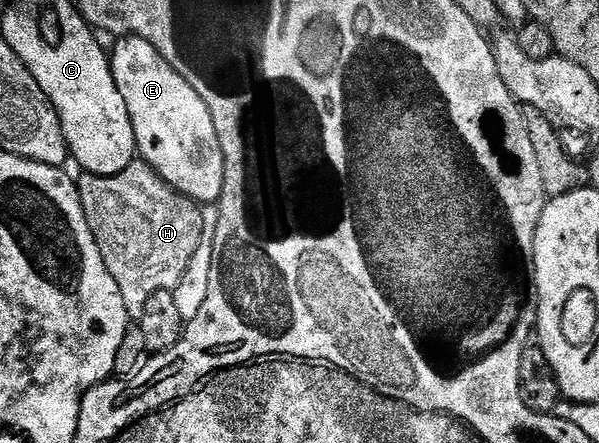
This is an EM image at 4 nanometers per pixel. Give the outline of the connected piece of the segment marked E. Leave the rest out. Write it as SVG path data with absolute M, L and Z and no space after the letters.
M121 36L120 41L110 49L112 74L118 91L122 91L122 99L126 99L126 111L130 115L130 123L134 127L136 152L160 178L197 203L216 203L222 195L224 182L224 156L222 147L218 147L218 131L214 131L214 119L210 119L210 111L206 103L202 103L202 95L162 59L162 55L146 39L141 37Z

